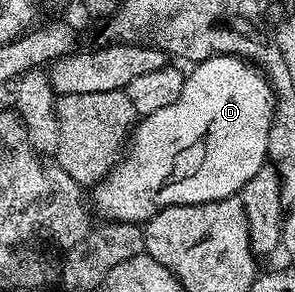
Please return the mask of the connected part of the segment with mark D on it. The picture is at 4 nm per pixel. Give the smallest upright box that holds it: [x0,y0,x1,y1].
[92,53,273,223]

